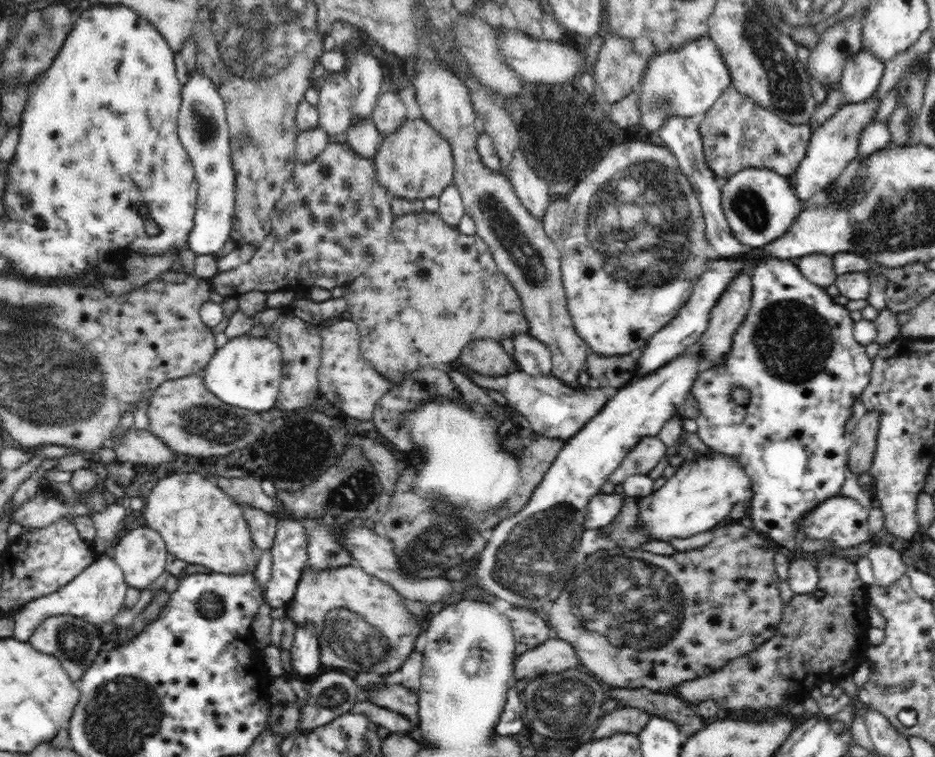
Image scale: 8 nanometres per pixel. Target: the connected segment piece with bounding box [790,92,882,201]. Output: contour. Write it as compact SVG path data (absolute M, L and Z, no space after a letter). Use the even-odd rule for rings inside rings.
M876 92L870 97L860 103L840 106L830 119L811 130L805 157L800 161L794 176L790 177L792 188L800 200L808 200L810 196L830 187L847 164L856 158L860 150L860 133L867 124L874 122L875 115L880 112L882 99L877 98Z

